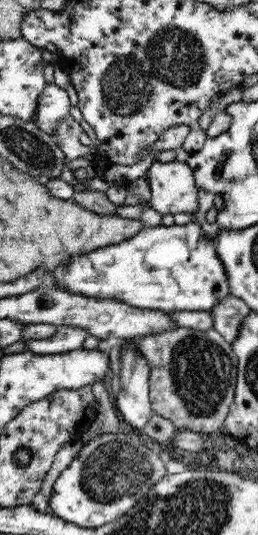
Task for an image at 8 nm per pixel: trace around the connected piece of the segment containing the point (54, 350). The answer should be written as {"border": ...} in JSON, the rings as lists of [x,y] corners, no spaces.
{"border":[[[57,326],[58,332],[45,339],[30,339],[25,341],[26,351],[34,354],[58,354],[84,349],[84,340],[90,335],[83,328],[73,326]]]}

